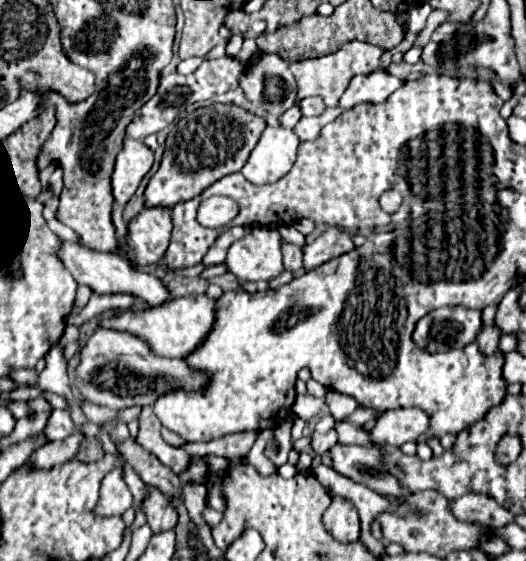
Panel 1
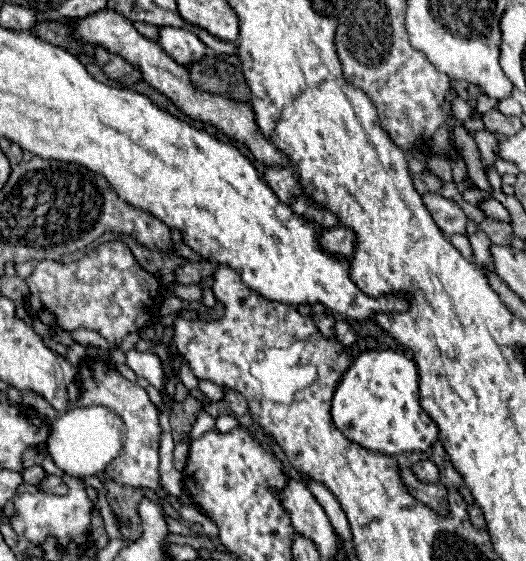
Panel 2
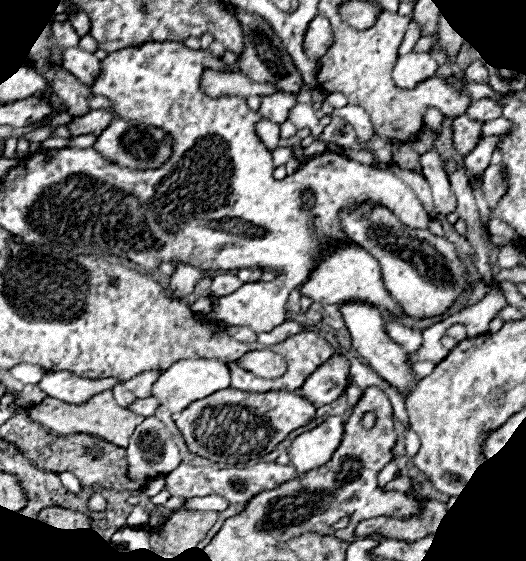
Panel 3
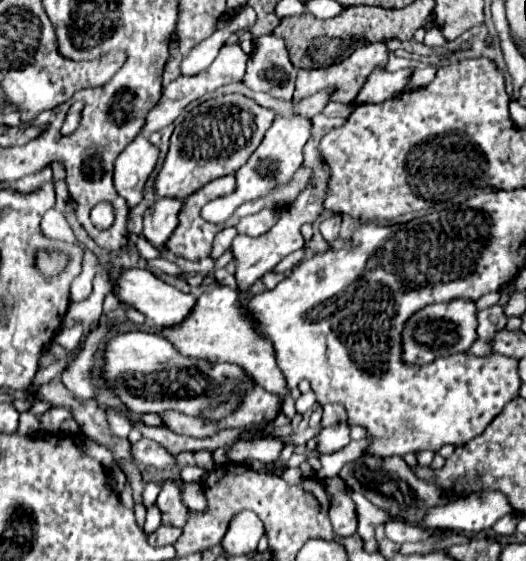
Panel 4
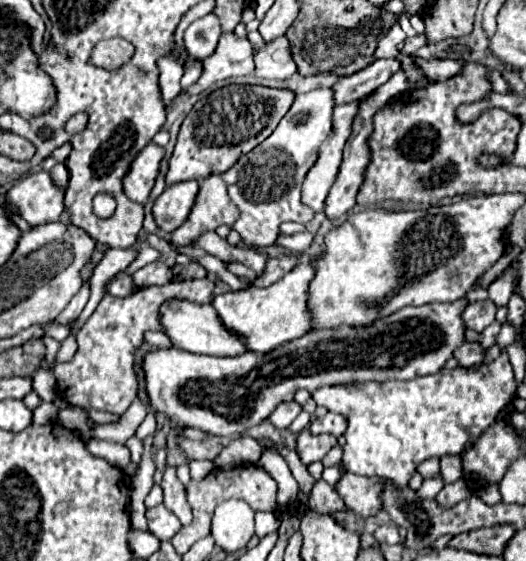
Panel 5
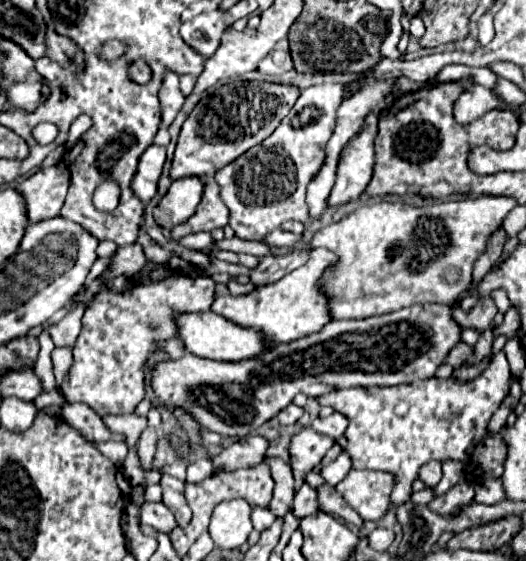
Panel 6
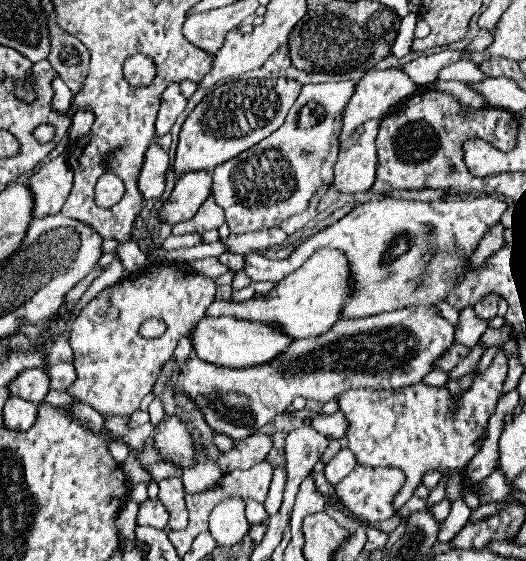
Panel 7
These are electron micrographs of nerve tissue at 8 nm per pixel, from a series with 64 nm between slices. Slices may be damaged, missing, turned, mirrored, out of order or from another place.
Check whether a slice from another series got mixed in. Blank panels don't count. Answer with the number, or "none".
2

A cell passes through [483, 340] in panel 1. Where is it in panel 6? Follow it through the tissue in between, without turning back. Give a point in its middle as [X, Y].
[482, 317]

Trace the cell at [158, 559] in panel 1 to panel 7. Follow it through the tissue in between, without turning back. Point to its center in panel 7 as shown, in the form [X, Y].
[153, 513]

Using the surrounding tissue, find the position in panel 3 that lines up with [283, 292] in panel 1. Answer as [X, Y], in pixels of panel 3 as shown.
[252, 260]

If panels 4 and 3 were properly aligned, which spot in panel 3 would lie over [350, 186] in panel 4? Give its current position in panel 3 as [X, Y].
[140, 316]

